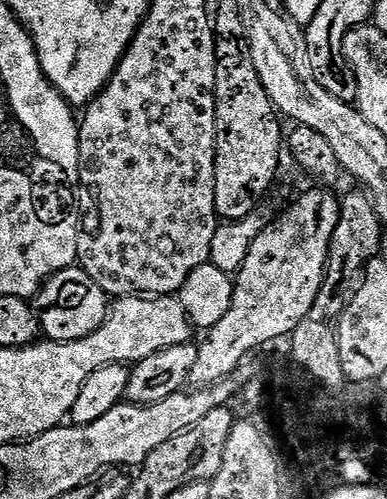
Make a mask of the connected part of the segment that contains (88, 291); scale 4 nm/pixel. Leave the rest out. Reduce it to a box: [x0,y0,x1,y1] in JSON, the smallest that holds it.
[32,267,111,341]

